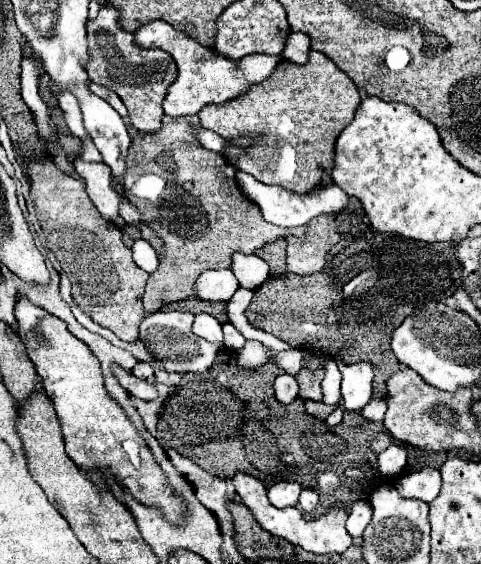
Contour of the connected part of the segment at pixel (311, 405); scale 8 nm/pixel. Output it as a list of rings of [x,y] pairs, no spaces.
[[[308,400],[308,402],[304,402],[304,410],[306,410],[310,416],[318,418],[318,420],[326,420],[326,418],[336,410],[336,406],[328,406],[328,404],[324,404],[324,402],[316,404],[316,402]]]

